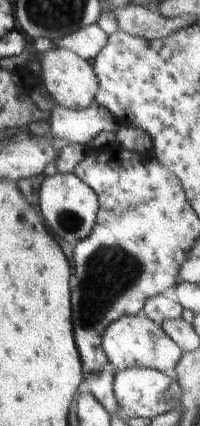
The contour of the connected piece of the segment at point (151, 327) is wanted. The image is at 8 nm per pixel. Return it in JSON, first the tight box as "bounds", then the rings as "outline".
{"bounds":[102,313,184,378],"outline":[[[141,313],[124,315],[114,321],[104,333],[102,344],[108,362],[116,372],[129,368],[149,368],[174,378],[178,363],[184,355],[182,349],[162,330],[161,325]]]}

